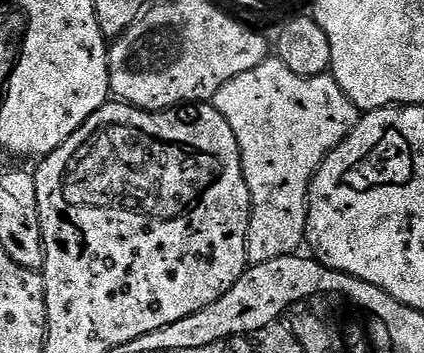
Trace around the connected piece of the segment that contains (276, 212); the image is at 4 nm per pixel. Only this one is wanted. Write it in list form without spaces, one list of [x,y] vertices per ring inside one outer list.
[[[278,58],[262,60],[260,64],[253,66],[253,70],[245,70],[245,74],[237,74],[237,78],[225,82],[225,86],[221,86],[221,90],[217,90],[213,103],[216,110],[227,119],[229,126],[233,126],[233,134],[239,143],[245,182],[249,186],[249,194],[251,195],[251,217],[249,218],[249,234],[247,235],[248,265],[264,264],[265,262],[273,262],[277,258],[296,255],[300,251],[299,247],[304,247],[305,244],[307,235],[307,201],[311,194],[311,181],[315,179],[315,171],[323,165],[323,159],[330,154],[331,150],[336,148],[355,129],[355,124],[359,121],[361,115],[359,109],[355,108],[351,99],[343,93],[334,76],[330,74],[298,76],[293,74],[293,70],[289,70],[289,66],[285,66],[285,62],[281,62]]]

